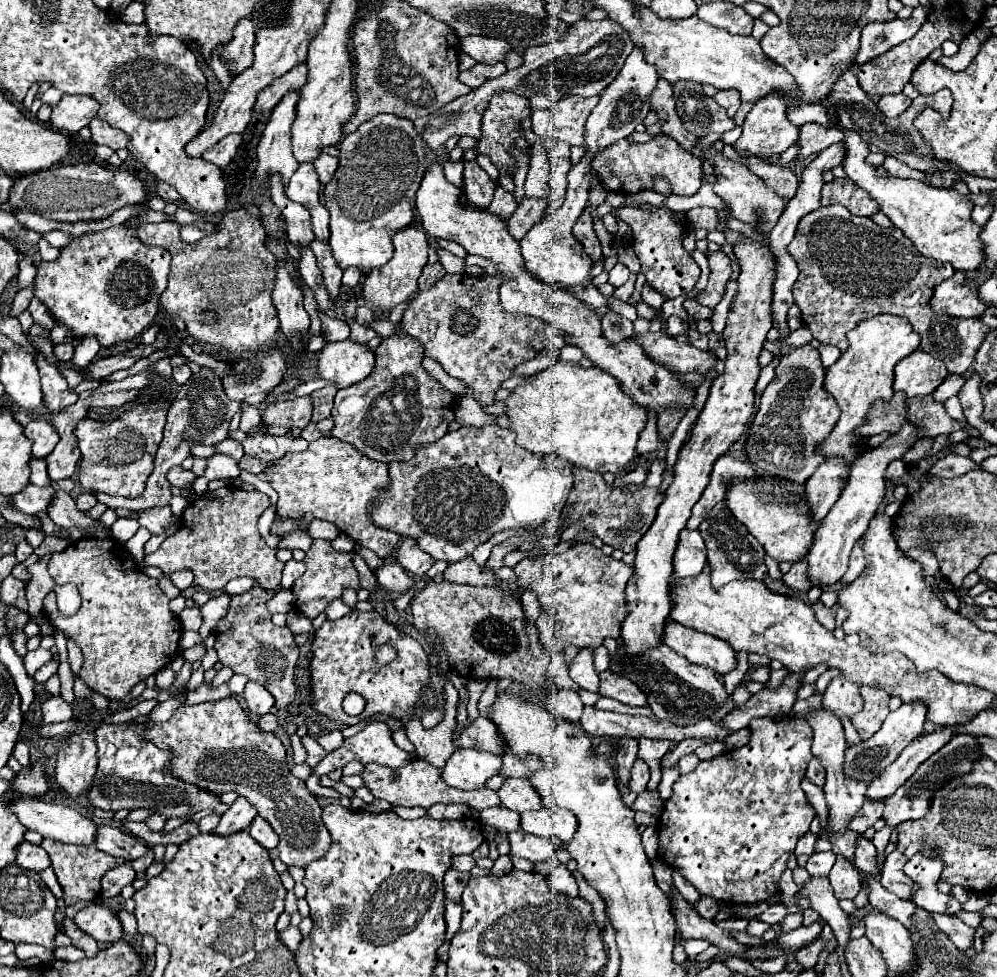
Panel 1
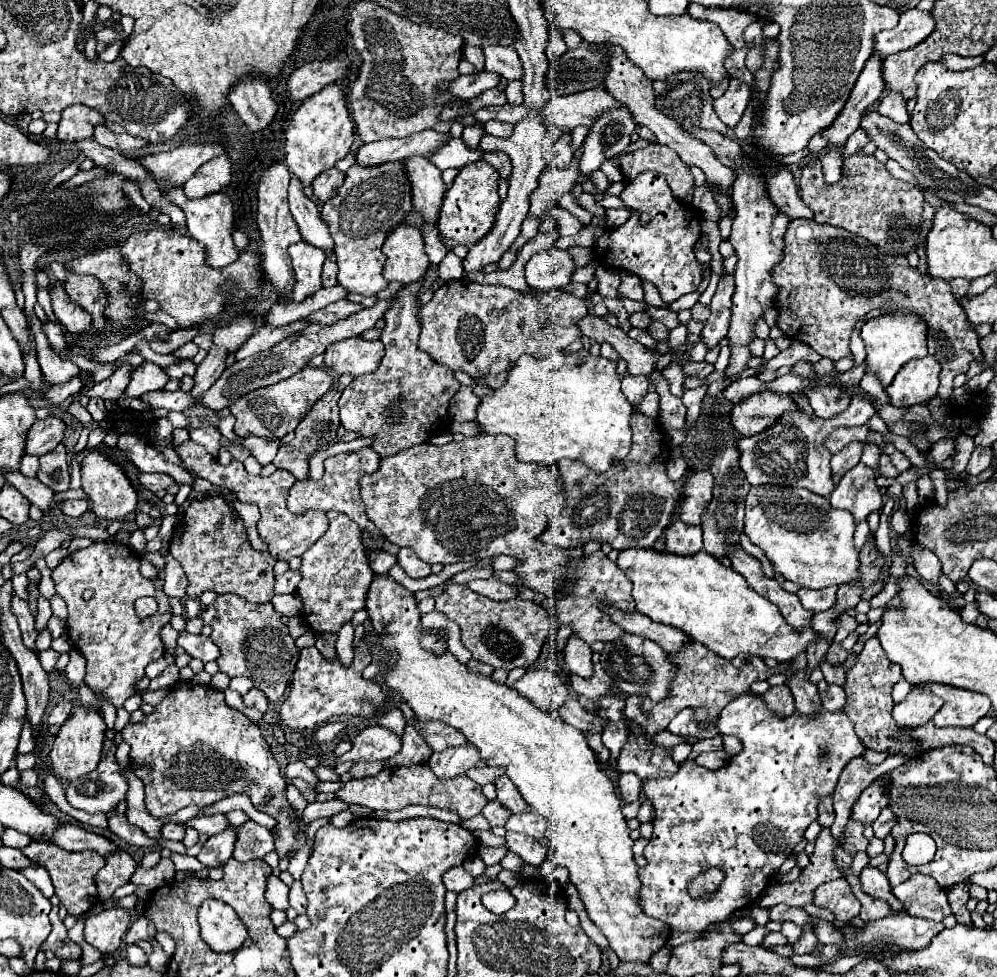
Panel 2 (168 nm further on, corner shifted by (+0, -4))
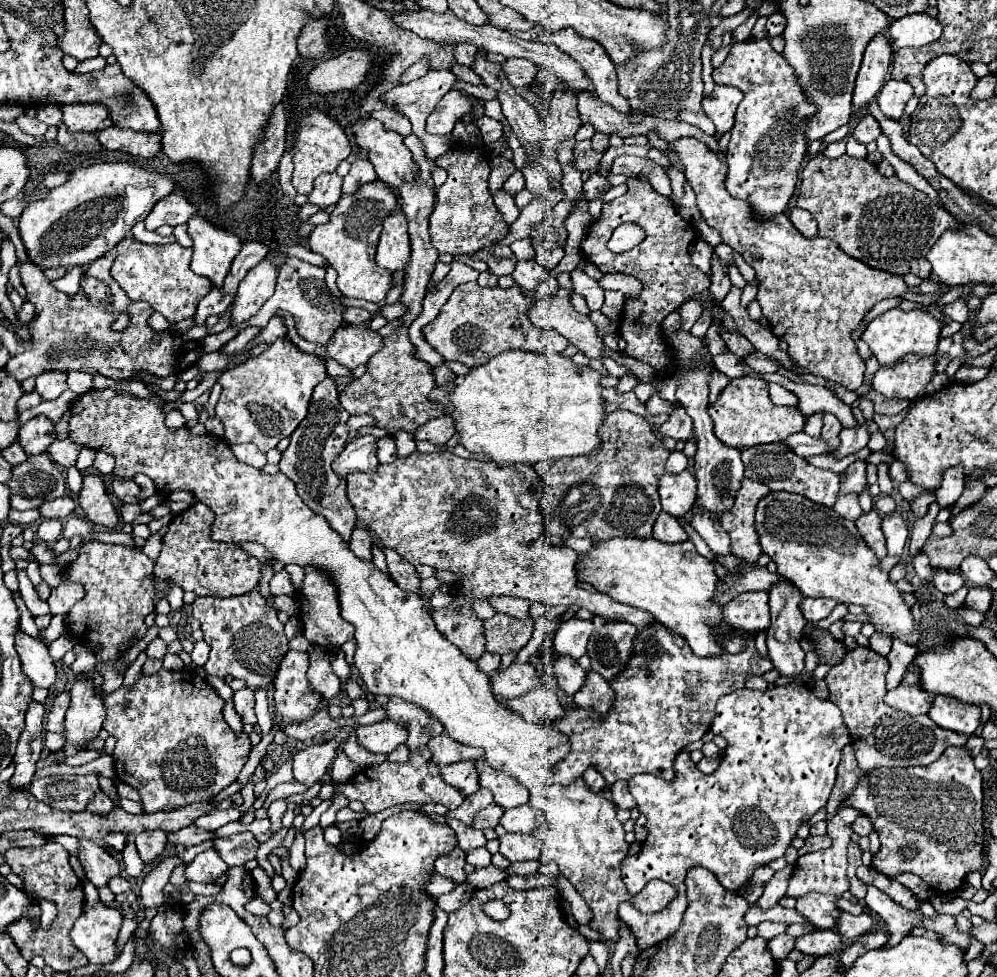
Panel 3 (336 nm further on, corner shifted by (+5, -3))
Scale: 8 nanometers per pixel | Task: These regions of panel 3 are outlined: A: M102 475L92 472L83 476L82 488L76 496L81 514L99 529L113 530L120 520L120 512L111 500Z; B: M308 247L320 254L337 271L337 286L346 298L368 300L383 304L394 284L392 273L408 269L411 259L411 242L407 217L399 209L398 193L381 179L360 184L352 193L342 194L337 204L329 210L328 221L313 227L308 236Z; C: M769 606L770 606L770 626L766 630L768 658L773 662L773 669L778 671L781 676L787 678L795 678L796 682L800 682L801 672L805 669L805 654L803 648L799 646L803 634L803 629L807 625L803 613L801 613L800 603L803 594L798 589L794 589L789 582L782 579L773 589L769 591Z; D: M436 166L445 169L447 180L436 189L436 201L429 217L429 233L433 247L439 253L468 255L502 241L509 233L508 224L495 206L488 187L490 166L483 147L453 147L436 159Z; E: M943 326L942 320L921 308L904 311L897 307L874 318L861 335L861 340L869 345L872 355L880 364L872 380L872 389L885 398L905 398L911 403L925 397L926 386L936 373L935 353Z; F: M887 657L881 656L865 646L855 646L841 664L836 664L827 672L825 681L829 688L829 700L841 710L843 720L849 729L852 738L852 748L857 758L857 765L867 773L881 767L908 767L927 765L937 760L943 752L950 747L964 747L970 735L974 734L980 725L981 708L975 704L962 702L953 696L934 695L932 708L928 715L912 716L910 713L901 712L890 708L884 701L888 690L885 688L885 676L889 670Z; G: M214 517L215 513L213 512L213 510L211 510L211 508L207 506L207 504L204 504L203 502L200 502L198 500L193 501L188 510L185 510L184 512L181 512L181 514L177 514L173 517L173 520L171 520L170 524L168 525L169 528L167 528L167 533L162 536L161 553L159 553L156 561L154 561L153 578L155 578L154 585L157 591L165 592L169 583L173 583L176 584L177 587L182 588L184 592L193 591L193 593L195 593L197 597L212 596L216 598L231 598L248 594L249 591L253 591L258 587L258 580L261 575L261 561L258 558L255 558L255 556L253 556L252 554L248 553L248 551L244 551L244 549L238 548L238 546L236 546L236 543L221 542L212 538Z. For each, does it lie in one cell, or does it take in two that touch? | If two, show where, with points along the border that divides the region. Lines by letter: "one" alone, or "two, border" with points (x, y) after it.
A: one
B: two, border (398, 208), (382, 222), (374, 256), (374, 261), (378, 265), (392, 272)
C: one
D: one
E: two, border (934, 354), (908, 354), (895, 365), (880, 367)
F: two, border (928, 715), (936, 725), (953, 729), (969, 736)
G: one

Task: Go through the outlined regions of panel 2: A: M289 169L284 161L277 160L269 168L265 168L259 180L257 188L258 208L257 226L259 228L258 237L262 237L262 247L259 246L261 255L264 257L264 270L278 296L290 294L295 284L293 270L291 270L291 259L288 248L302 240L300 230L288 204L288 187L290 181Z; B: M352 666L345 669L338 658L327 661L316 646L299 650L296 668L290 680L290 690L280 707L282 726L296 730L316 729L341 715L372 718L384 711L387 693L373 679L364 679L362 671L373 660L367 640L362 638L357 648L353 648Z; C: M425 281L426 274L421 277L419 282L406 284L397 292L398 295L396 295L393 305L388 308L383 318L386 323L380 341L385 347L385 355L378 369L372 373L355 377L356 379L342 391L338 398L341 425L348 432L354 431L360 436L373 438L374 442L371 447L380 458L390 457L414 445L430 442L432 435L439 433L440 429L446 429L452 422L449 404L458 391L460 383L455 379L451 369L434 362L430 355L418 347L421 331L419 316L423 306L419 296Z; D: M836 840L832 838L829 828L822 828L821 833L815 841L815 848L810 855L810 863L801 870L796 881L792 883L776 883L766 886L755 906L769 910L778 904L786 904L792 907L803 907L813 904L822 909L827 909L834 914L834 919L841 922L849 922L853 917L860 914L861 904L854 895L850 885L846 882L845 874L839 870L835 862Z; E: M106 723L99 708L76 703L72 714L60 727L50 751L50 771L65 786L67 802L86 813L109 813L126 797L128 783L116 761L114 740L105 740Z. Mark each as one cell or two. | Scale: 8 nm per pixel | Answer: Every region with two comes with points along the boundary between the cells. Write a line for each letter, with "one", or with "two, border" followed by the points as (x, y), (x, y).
A: one
B: one
C: one
D: two, border (844, 878), (827, 880), (820, 884), (813, 891), (812, 903)
E: two, border (105, 740), (97, 765), (89, 773), (64, 783)

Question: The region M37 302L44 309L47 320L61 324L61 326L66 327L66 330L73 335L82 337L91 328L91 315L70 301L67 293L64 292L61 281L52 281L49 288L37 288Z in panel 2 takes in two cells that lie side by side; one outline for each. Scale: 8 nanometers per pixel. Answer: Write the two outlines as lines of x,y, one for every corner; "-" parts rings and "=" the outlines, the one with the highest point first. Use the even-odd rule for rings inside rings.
52,281
48,292
57,323
66,327
73,335
79,337
86,335
87,330
91,328
91,315
70,301
61,281
=
37,288
37,302
44,309
47,320
57,322
56,315
54,315
54,311
52,310
51,297
48,288

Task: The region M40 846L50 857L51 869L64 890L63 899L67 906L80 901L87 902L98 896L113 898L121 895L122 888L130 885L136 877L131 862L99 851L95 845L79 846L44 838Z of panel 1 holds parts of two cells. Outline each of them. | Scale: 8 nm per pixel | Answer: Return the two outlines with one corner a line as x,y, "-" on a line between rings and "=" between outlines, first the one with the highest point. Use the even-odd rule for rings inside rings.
44,838
40,846
50,857
51,869
64,890
63,899
67,906
73,906
80,901
87,902
100,896
102,877
110,869
125,862
123,858
112,857
112,855
99,851
95,845
79,846
=
124,862
114,869
107,871
101,880
101,898
110,898
121,895
123,887
130,885
136,877
136,871
131,862

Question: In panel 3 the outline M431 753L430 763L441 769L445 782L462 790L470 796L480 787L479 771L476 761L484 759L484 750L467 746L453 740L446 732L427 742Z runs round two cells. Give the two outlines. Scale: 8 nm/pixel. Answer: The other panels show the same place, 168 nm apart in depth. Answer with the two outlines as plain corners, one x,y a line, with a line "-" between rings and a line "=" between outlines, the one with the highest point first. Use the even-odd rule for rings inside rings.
446,732
435,736
427,742
431,753
430,763
438,767
445,767
462,761
477,761
484,759
484,750
467,746
453,740
=
462,761
456,764
440,767
445,782
462,790
463,794
470,796
480,787
479,771
476,761

